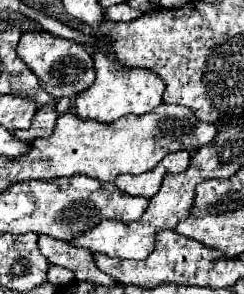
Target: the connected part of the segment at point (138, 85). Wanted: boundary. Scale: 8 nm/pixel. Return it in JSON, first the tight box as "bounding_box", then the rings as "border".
{"bounding_box":[75,34,165,122],"border":[[[97,34],[97,42],[93,44],[93,60],[95,60],[95,82],[91,88],[79,92],[75,98],[75,112],[81,118],[93,118],[99,122],[115,122],[121,116],[143,116],[147,112],[153,112],[157,106],[163,104],[163,92],[165,84],[163,80],[147,68],[127,68],[123,66],[115,54],[111,52],[113,40],[105,34]]]}

